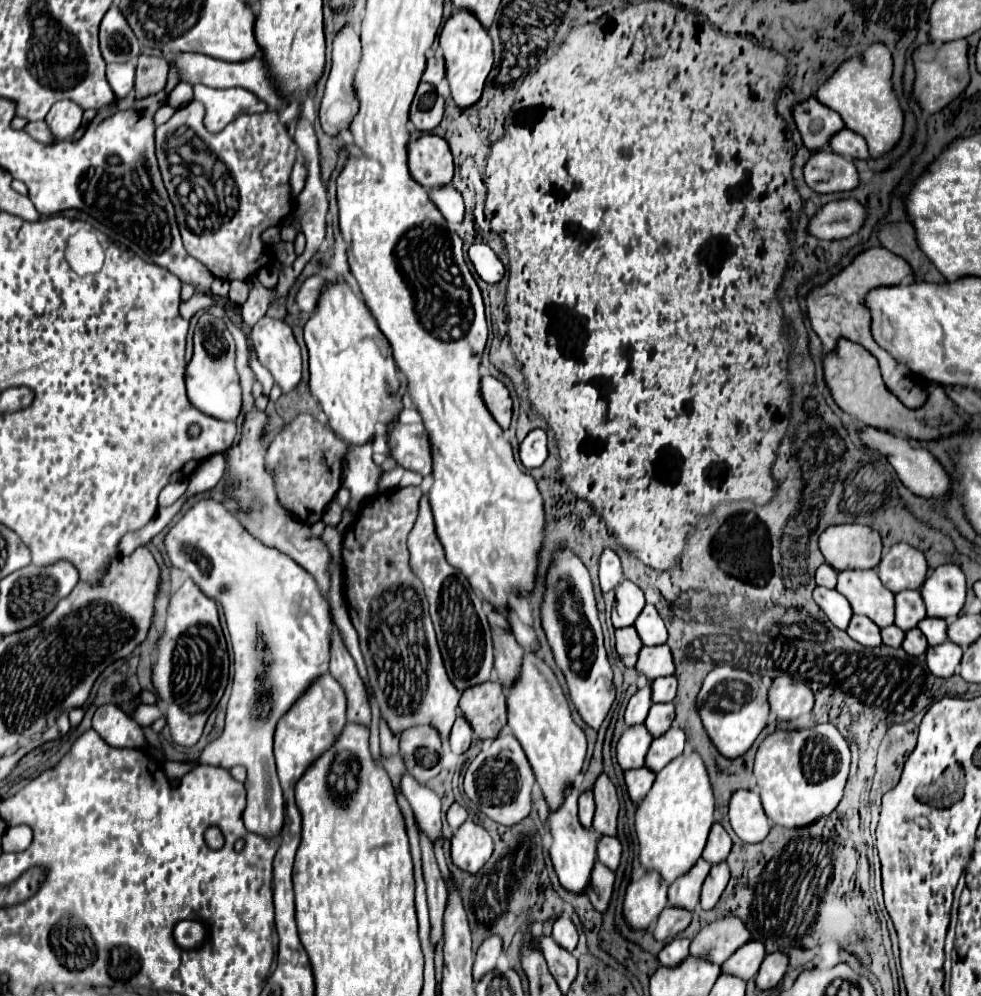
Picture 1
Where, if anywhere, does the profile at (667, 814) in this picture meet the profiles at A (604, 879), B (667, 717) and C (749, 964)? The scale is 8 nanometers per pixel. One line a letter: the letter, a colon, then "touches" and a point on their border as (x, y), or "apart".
A: apart
B: apart
C: apart

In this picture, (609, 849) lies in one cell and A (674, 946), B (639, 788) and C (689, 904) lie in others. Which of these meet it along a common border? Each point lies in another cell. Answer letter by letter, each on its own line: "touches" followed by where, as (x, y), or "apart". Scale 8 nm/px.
A: apart
B: apart
C: apart

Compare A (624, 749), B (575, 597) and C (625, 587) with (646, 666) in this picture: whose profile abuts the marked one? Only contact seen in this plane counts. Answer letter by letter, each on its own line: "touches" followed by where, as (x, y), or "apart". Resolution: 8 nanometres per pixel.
A: apart
B: apart
C: apart

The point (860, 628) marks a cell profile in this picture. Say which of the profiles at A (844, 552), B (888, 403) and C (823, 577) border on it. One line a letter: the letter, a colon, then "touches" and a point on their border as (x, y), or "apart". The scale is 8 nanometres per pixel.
A: apart
B: apart
C: apart

